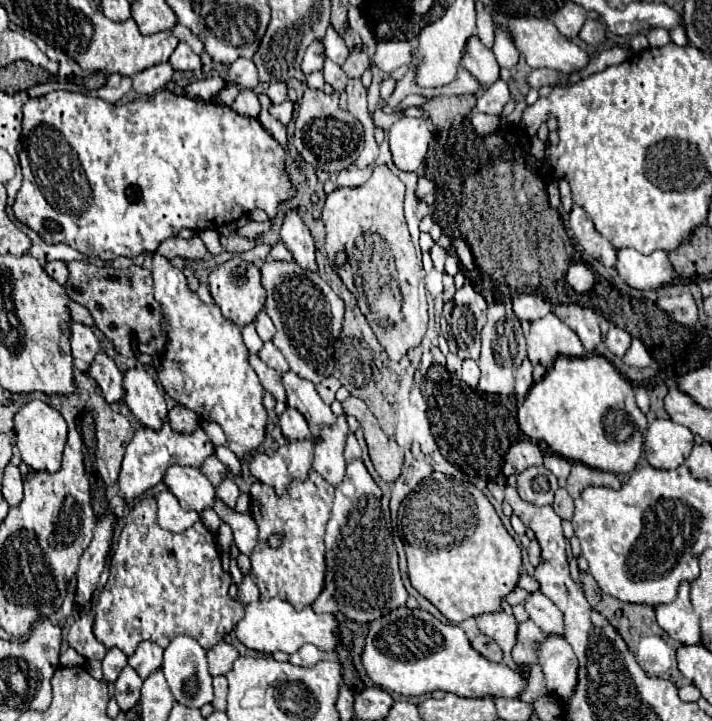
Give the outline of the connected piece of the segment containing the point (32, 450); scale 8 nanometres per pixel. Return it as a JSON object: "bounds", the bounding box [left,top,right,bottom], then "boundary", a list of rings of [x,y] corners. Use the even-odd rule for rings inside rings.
{"bounds":[15,400,67,472],"boundary":[[[31,400],[17,412],[15,432],[17,432],[17,448],[25,464],[35,468],[37,472],[39,470],[57,472],[61,468],[63,446],[67,442],[67,422],[55,408],[51,408],[43,400]]]}

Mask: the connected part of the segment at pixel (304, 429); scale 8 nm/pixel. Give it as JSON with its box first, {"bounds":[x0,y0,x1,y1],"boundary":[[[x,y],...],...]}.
{"bounds":[279,408,311,440],"boundary":[[[287,408],[281,418],[279,418],[279,426],[281,432],[287,440],[303,440],[303,438],[311,438],[311,430],[307,426],[307,420],[303,418],[303,414],[295,408]]]}

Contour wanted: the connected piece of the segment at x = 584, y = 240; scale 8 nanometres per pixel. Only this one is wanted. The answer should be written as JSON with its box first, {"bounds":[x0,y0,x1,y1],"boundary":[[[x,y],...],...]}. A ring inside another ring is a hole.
{"bounds":[569,206,617,266],"boundary":[[[573,206],[571,220],[569,220],[569,228],[573,232],[573,238],[583,246],[585,254],[589,254],[591,258],[595,258],[597,262],[601,262],[605,266],[615,266],[617,262],[615,248],[609,244],[607,238],[603,238],[595,230],[589,214],[581,206]]]}

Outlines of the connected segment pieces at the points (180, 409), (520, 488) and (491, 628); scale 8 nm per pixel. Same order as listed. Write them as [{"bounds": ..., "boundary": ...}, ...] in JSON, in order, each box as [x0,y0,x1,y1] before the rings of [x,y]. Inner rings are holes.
[{"bounds":[169,404,199,434],"boundary":[[[177,404],[175,408],[169,410],[169,424],[175,432],[187,432],[189,434],[199,426],[199,416],[193,410]]]},{"bounds":[515,466,557,506],"boundary":[[[531,466],[525,472],[517,474],[515,488],[525,502],[535,504],[535,506],[545,506],[545,504],[553,504],[557,478],[545,466]]]},{"bounds":[477,602,517,664],"boundary":[[[507,602],[501,604],[503,606],[503,612],[493,612],[493,614],[481,614],[477,616],[477,624],[479,624],[479,630],[487,636],[491,636],[499,648],[503,650],[503,660],[505,664],[513,664],[511,662],[511,650],[517,642],[517,620],[513,616],[513,610]]]}]

